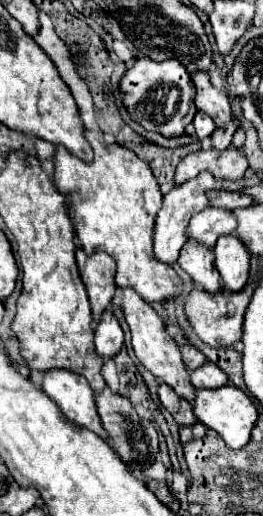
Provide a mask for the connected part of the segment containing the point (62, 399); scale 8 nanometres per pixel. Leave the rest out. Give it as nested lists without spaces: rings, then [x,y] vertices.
[[[49,370],[43,374],[43,392],[69,420],[107,440],[107,432],[95,408],[95,394],[81,374],[69,370]]]

